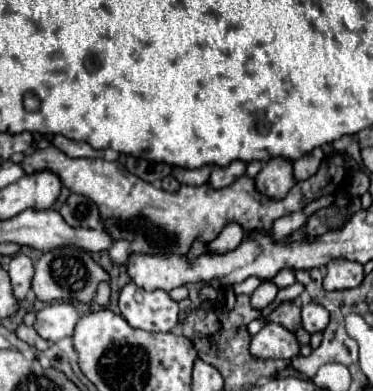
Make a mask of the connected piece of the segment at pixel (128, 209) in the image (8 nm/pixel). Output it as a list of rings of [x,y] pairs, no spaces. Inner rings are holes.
[[[57,147],[39,149],[33,155],[29,155],[21,167],[27,171],[27,175],[35,171],[51,171],[55,173],[61,183],[77,195],[85,195],[99,207],[101,225],[111,235],[113,241],[129,241],[129,253],[131,255],[187,255],[191,245],[195,241],[209,243],[213,241],[221,229],[229,223],[237,223],[243,227],[243,231],[255,233],[255,231],[269,231],[269,225],[289,213],[301,211],[305,205],[325,197],[333,195],[335,189],[341,185],[343,169],[347,169],[347,155],[345,153],[329,153],[323,161],[319,171],[303,181],[297,183],[283,199],[269,201],[263,199],[253,189],[253,179],[239,177],[231,187],[225,189],[213,189],[207,183],[201,187],[189,187],[183,185],[177,193],[167,193],[163,189],[153,187],[151,183],[135,177],[125,169],[125,165],[117,161],[101,161],[101,159],[71,159],[63,155]]]

